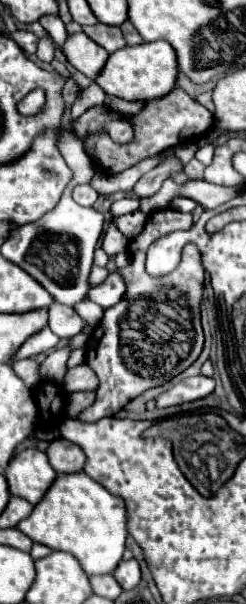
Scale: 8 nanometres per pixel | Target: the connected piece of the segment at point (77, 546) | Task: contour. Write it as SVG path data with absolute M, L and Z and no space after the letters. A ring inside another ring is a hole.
M76 473L58 475L44 499L34 507L32 515L20 521L18 529L52 551L74 555L88 575L106 575L114 573L122 559L128 537L126 523L124 501L108 493L108 489L104 489L98 481L92 481L86 473Z

